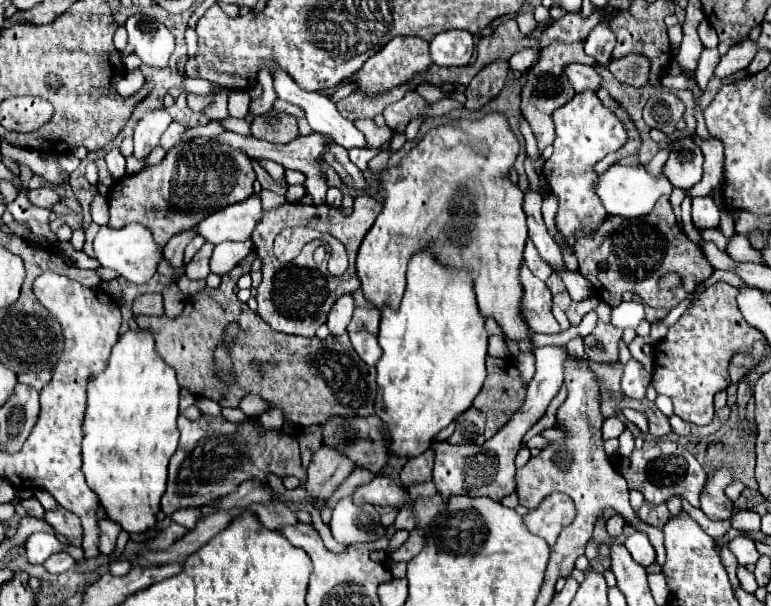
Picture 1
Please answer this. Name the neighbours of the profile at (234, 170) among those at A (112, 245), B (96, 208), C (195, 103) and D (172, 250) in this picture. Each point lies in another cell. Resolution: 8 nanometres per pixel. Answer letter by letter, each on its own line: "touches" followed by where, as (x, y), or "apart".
A: touches (140, 225)
B: touches (108, 211)
C: apart
D: touches (178, 234)

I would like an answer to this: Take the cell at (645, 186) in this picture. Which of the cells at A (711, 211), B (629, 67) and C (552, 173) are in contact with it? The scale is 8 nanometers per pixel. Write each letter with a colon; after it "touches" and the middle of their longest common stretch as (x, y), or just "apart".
A: apart
B: apart
C: touches (599, 197)

